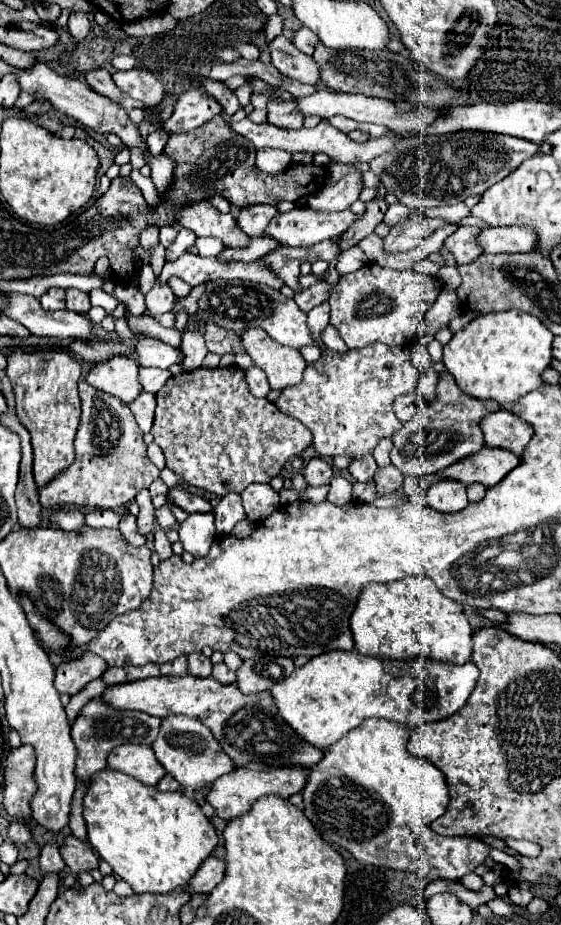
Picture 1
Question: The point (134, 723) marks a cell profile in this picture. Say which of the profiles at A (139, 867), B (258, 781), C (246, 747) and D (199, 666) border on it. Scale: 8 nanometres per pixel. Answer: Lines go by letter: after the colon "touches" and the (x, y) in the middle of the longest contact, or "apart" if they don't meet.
A: touches (95, 773)
B: apart
C: touches (141, 711)
D: apart

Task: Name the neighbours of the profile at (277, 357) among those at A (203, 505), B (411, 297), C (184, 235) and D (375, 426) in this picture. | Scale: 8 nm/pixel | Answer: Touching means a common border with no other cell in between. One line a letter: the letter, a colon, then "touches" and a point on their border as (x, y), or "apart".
A: apart
B: apart
C: apart
D: touches (299, 381)

